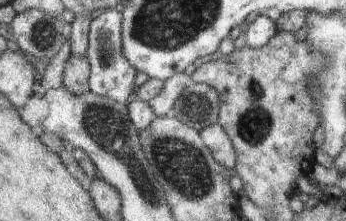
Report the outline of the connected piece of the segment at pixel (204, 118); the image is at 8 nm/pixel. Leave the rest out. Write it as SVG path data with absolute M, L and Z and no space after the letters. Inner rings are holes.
M191 83L178 97L174 105L174 115L184 124L201 132L205 127L218 123L218 93L202 83Z

